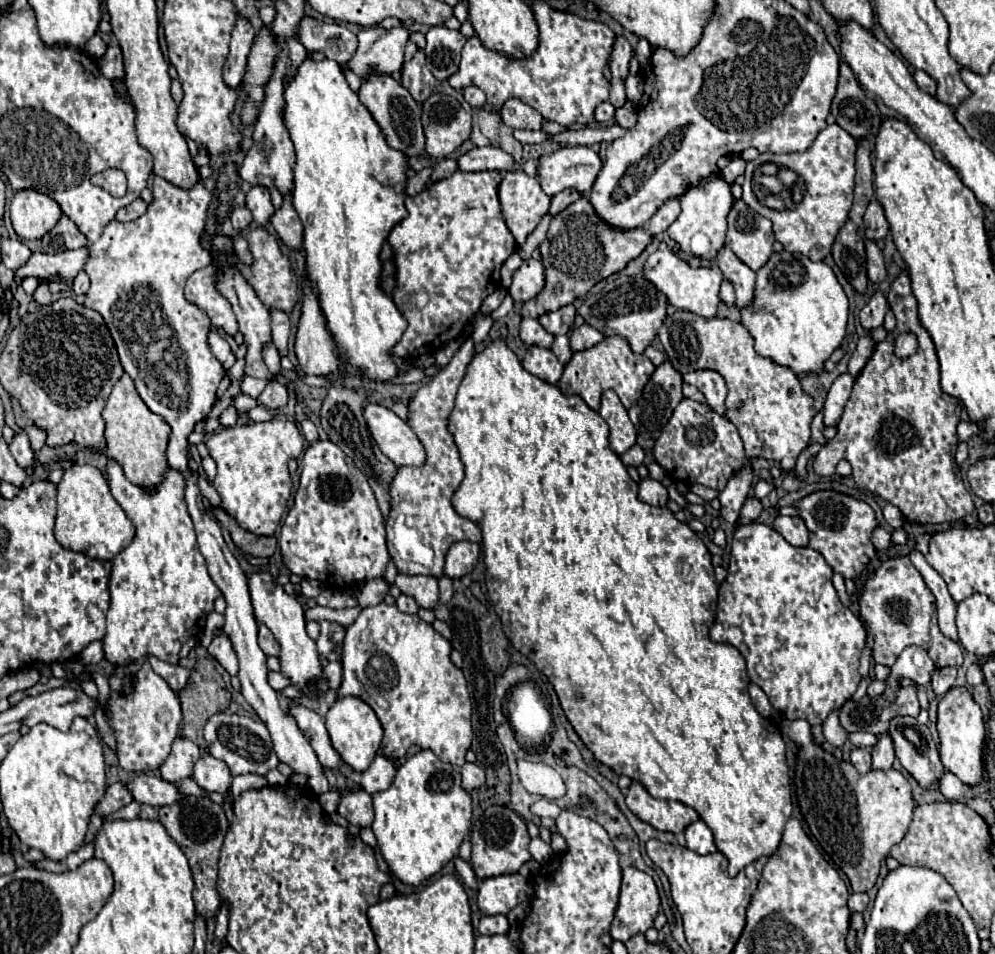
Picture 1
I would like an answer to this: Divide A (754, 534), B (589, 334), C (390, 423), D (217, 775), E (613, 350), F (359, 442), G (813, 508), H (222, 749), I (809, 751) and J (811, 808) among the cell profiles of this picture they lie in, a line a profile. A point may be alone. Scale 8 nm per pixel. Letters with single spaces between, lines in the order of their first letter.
A
B
C
D
E
F
G
H
I J

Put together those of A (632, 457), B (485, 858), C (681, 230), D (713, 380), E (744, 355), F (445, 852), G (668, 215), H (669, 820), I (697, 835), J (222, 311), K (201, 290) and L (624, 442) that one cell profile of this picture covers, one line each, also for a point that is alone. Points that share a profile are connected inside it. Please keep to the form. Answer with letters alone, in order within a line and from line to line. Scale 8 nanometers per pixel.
A
B
C
D
E
F
G
H
I
J K
L

